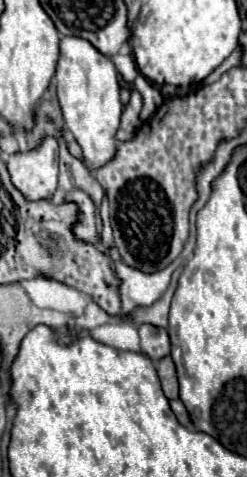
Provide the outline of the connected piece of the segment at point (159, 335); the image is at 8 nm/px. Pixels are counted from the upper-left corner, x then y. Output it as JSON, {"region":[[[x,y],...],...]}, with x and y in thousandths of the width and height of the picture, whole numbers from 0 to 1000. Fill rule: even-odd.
{"region":[[[575,679],[559,696],[567,696],[567,725],[591,746],[607,746],[615,755],[648,755],[688,742],[688,713],[664,688]]]}

